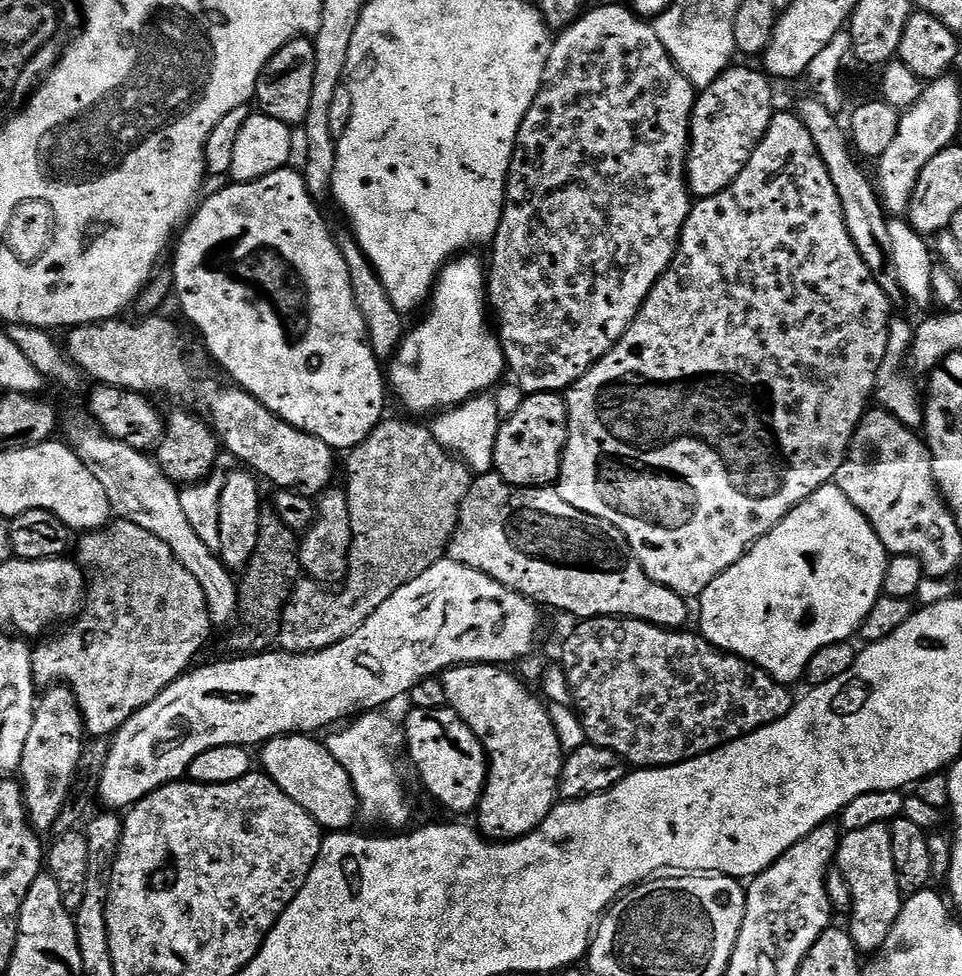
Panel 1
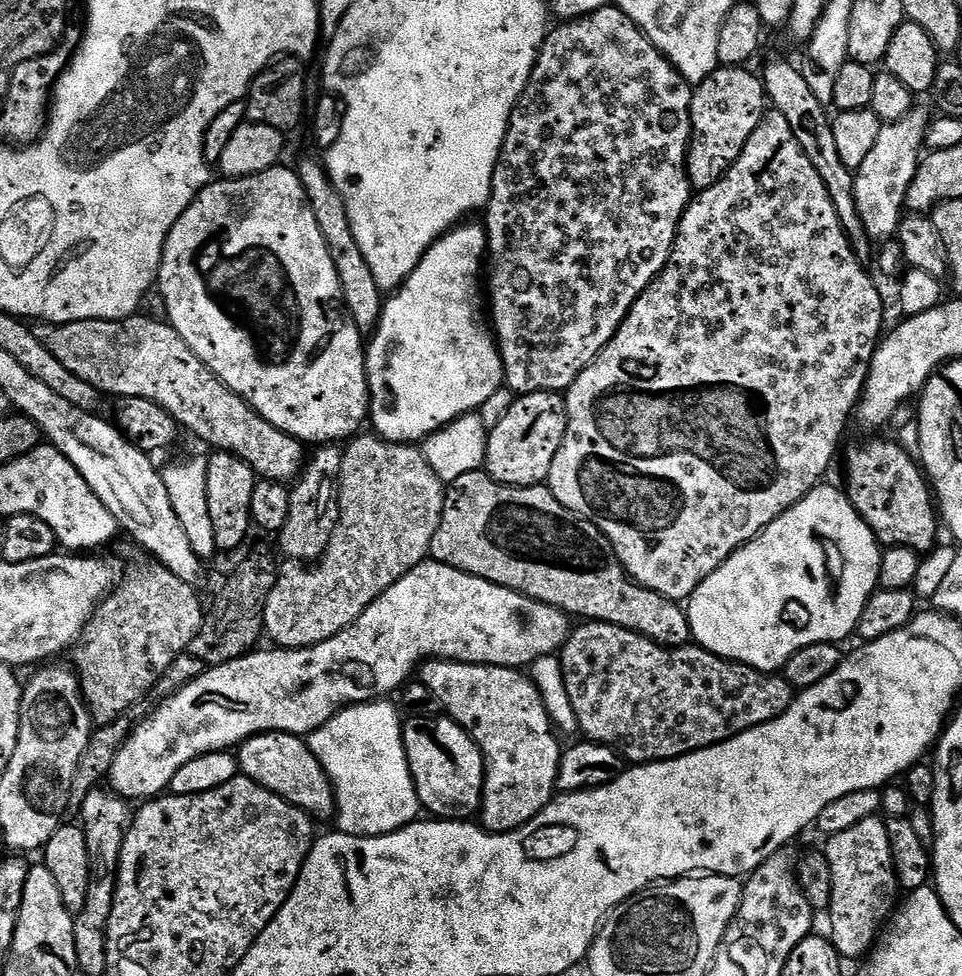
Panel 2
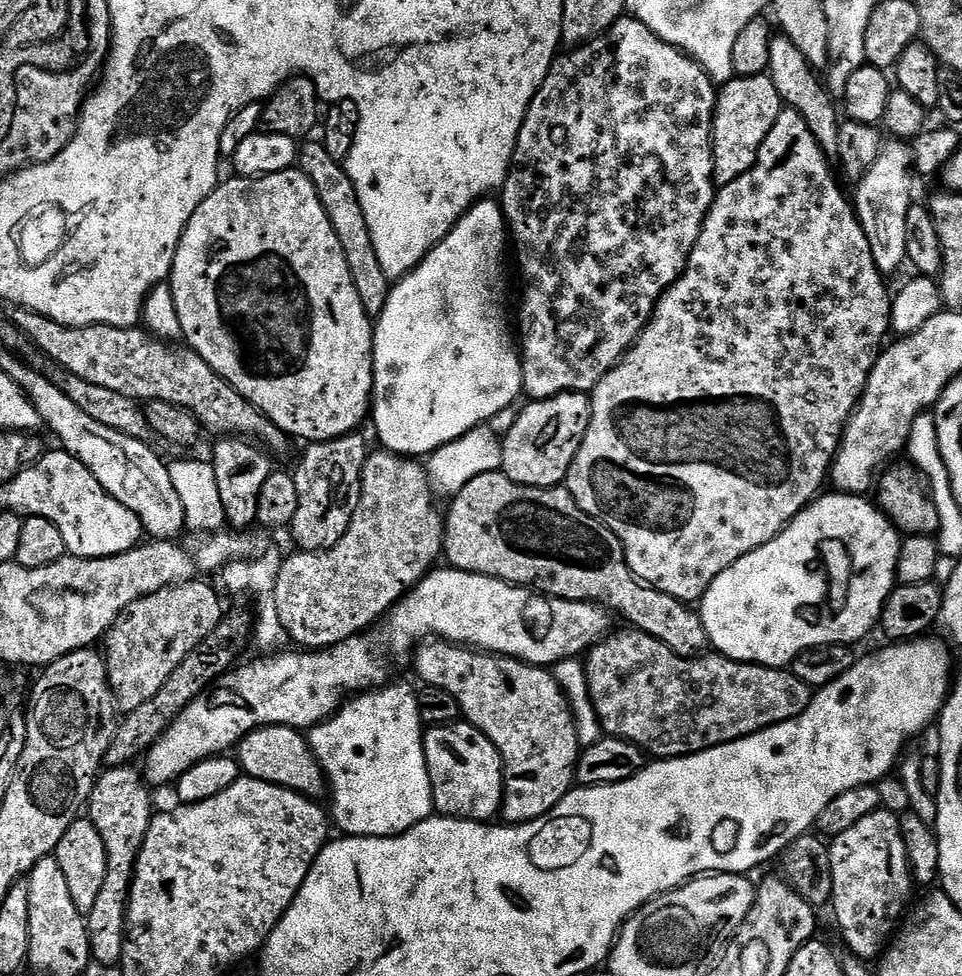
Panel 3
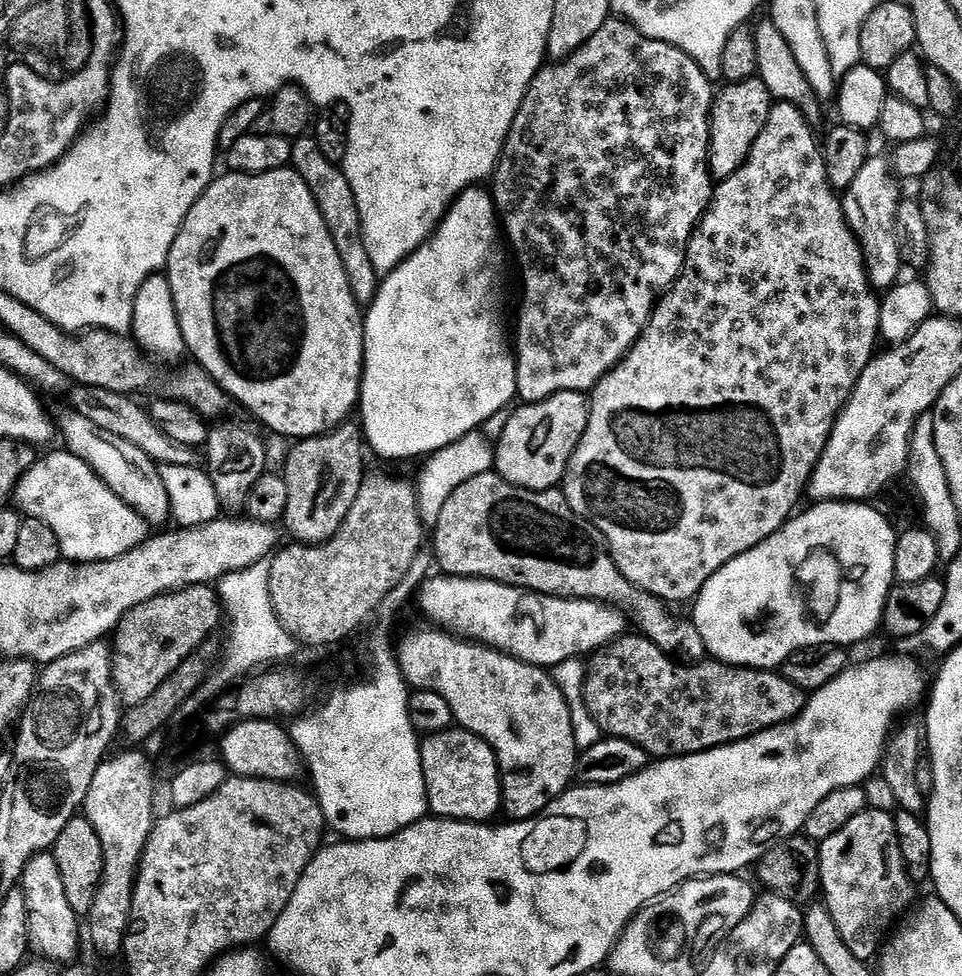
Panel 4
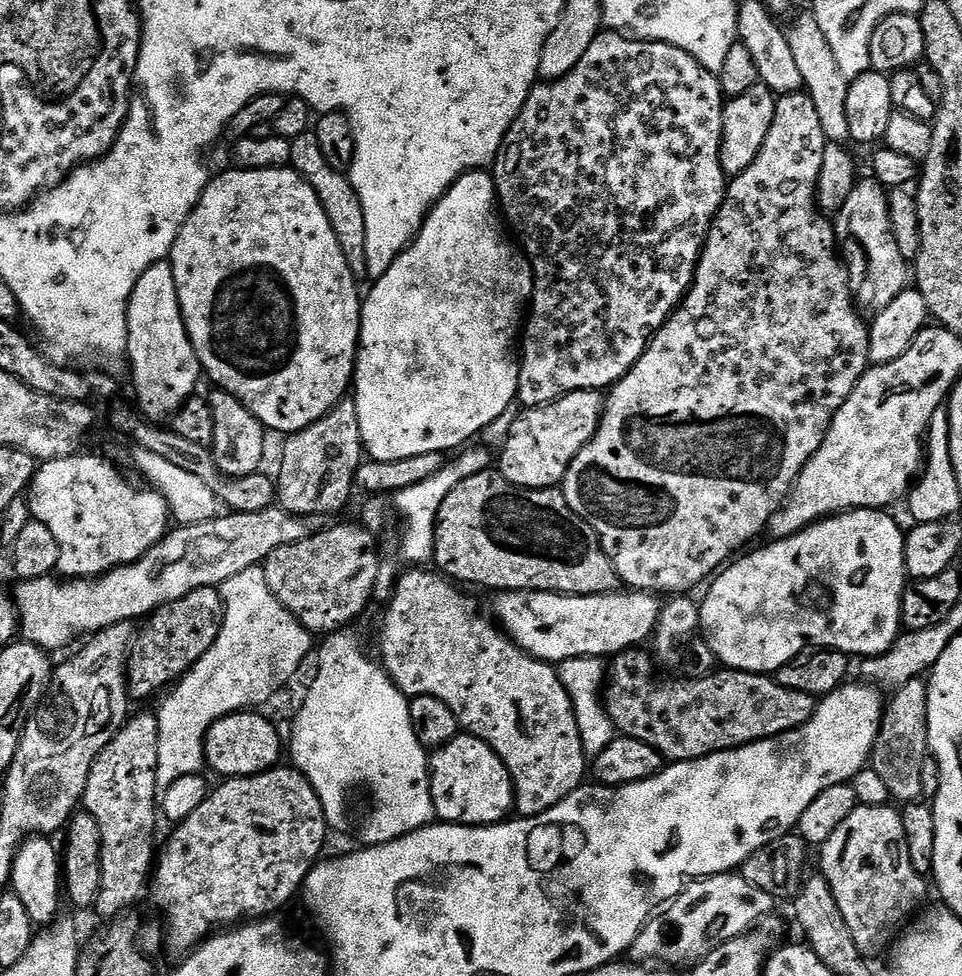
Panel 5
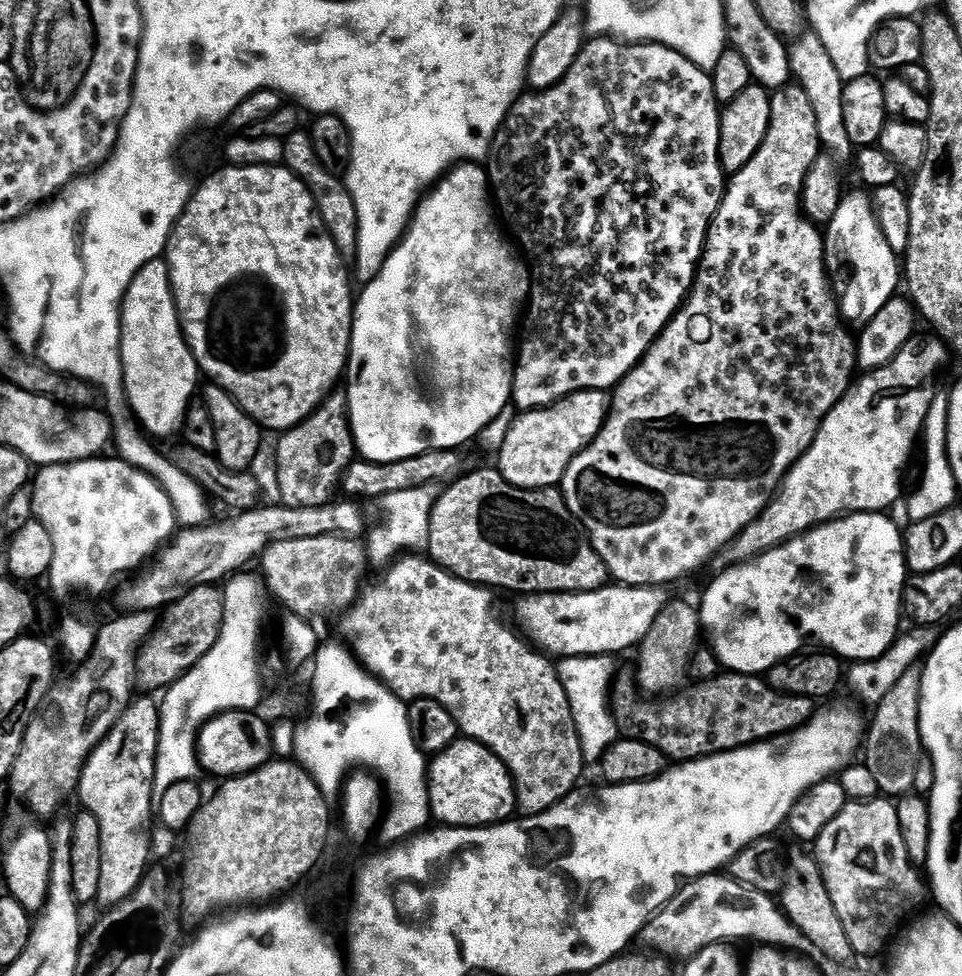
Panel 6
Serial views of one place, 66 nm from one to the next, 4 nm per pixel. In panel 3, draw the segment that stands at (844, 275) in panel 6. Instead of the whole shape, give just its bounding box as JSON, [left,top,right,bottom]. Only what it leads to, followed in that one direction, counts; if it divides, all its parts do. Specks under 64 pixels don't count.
[854,142,914,274]

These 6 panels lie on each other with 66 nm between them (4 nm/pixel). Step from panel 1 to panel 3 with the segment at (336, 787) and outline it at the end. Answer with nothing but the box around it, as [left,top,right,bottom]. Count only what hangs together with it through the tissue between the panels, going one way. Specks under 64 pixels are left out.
[238,724,325,798]

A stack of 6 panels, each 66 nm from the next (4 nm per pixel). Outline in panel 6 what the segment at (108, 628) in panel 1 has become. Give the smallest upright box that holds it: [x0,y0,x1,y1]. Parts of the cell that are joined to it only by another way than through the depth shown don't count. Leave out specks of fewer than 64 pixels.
[142,587,224,690]

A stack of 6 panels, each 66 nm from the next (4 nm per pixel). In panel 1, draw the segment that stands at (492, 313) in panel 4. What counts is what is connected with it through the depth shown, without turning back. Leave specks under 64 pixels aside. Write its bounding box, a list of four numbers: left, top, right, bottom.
[387,254,505,414]

